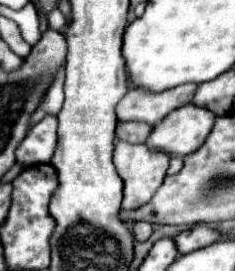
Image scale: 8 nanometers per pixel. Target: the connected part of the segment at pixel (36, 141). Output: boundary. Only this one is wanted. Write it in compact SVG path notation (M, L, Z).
M46 115L42 121L38 121L16 149L16 161L22 165L48 163L56 149L56 127L56 115Z

